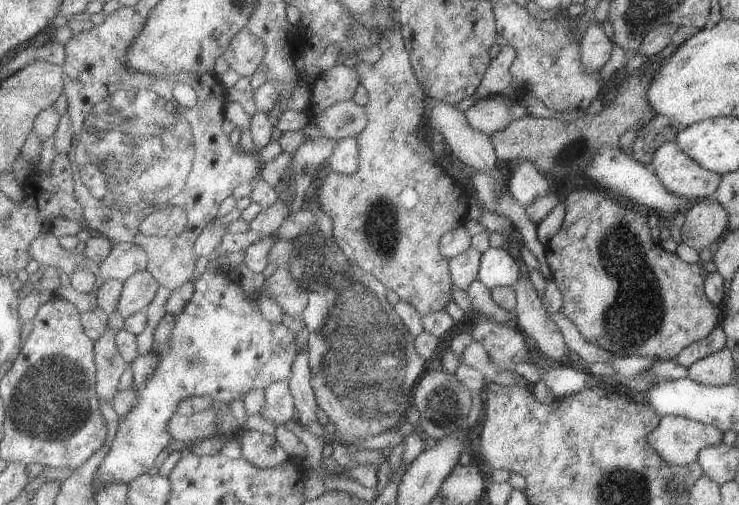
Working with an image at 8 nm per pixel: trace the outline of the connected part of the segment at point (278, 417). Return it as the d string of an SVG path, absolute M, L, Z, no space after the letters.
M288 381L274 382L265 390L265 406L260 415L276 427L289 419L297 419L298 408Z

